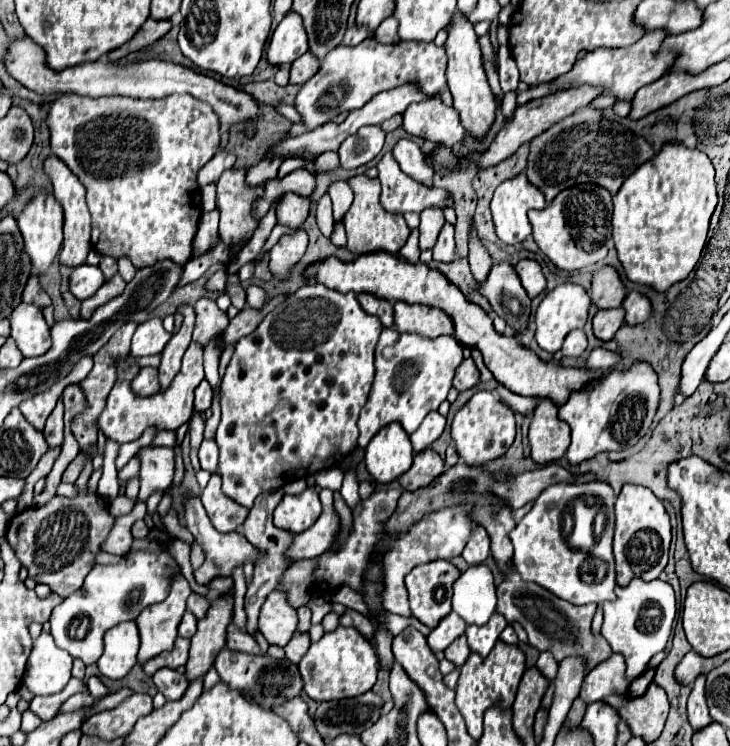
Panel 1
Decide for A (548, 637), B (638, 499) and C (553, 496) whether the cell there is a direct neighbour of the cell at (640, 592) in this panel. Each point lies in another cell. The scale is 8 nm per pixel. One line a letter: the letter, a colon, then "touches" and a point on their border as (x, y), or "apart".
A: touches (607, 642)
B: touches (636, 576)
C: touches (610, 599)

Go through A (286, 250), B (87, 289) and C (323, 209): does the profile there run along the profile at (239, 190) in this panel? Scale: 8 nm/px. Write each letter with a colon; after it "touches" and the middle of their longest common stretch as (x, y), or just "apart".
A: apart
B: apart
C: apart

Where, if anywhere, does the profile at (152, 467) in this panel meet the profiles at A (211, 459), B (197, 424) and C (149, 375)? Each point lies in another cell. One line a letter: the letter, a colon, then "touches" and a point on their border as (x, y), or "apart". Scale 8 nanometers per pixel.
A: apart
B: apart
C: apart

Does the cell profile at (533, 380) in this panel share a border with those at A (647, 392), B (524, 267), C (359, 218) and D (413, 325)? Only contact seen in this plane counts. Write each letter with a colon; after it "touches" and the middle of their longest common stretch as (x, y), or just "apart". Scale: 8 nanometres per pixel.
A: touches (581, 387)
B: apart
C: touches (378, 250)
D: touches (430, 306)

